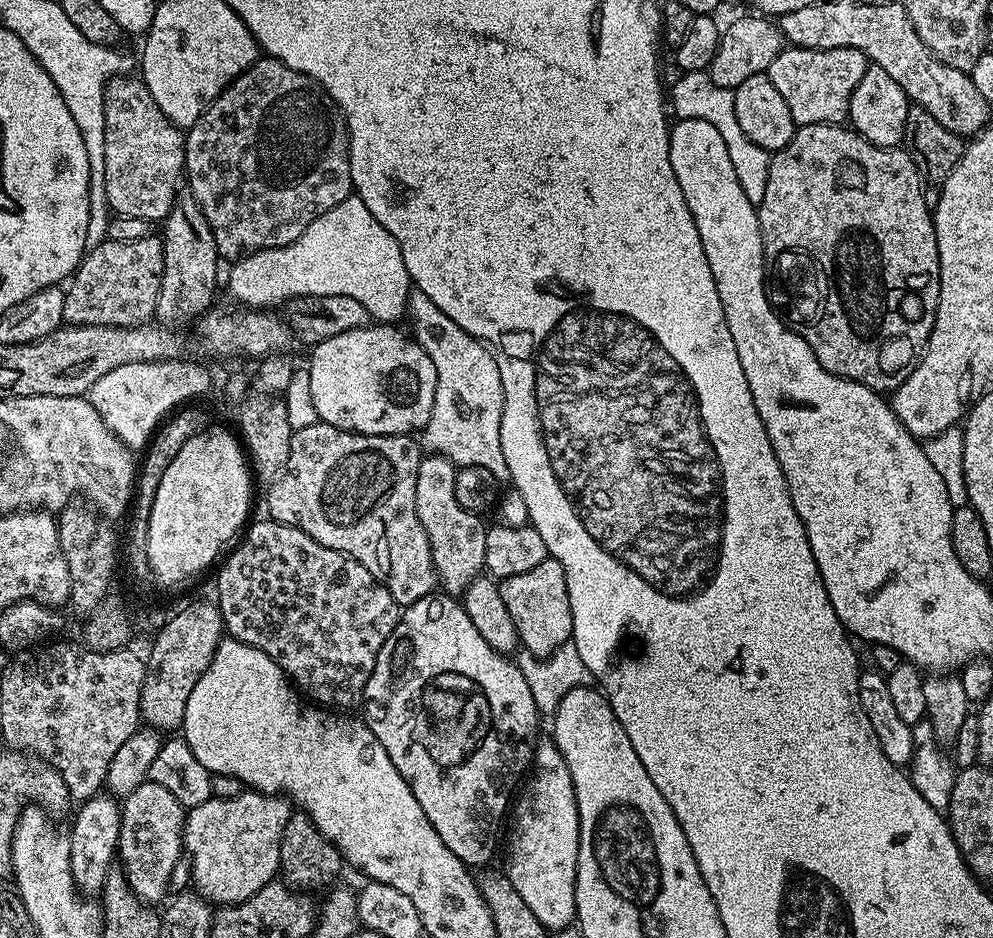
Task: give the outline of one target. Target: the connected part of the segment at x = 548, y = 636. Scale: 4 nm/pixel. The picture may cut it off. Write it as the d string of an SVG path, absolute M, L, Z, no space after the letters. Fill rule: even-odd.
M549 558L538 562L534 570L526 570L526 574L514 574L499 581L499 585L502 602L506 602L510 618L514 618L521 645L531 656L549 656L555 648L571 641L570 594L566 590L566 574L557 560Z

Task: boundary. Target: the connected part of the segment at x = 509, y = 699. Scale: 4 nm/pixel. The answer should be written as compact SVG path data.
M433 594L418 598L401 611L390 638L378 650L378 662L374 662L364 695L376 704L363 705L363 719L390 754L398 774L406 778L418 806L422 806L422 814L430 818L430 826L438 830L442 842L463 864L486 863L496 852L500 819L504 811L505 816L509 811L510 797L529 771L532 751L538 743L536 727L542 716L536 711L522 670L505 653L487 645L455 595Z

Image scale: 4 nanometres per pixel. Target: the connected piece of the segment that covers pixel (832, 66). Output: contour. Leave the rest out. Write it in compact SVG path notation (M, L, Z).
M788 46L780 51L778 58L774 58L774 62L770 62L766 74L770 78L770 82L774 82L778 94L782 94L786 106L790 106L790 118L794 118L796 125L843 125L848 120L848 107L850 106L850 98L854 94L854 86L858 86L858 82L862 82L862 74L866 74L869 63L867 56L863 56L861 52L853 48L814 50L813 48L793 48Z

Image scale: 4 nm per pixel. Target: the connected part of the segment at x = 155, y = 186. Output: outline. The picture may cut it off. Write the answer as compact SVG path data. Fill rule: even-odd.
M135 75L113 78L104 88L104 101L108 207L117 216L163 222L170 214L185 175L185 133L158 110L158 102L150 98L143 79Z

